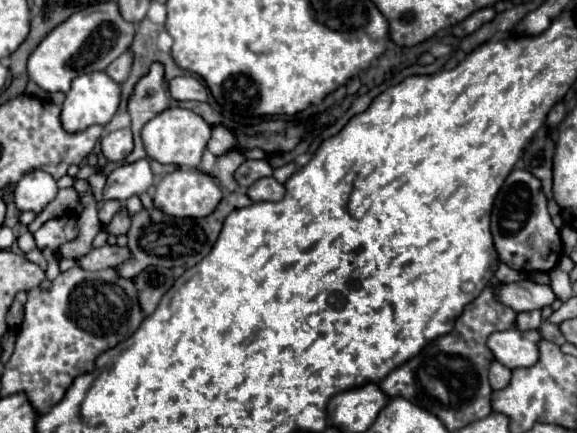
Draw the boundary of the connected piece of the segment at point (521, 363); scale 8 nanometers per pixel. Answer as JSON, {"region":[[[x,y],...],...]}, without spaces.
{"region":[[[504,330],[504,332],[494,332],[488,338],[488,346],[494,352],[496,360],[506,364],[510,370],[514,368],[530,368],[538,362],[540,352],[538,352],[538,342],[542,340],[538,330]]]}

